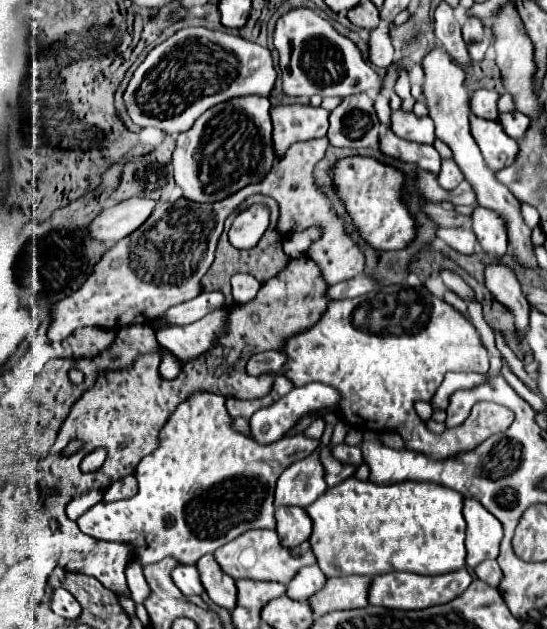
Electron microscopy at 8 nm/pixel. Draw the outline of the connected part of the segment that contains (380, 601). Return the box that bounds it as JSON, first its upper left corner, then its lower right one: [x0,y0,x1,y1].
[367,568,473,610]

